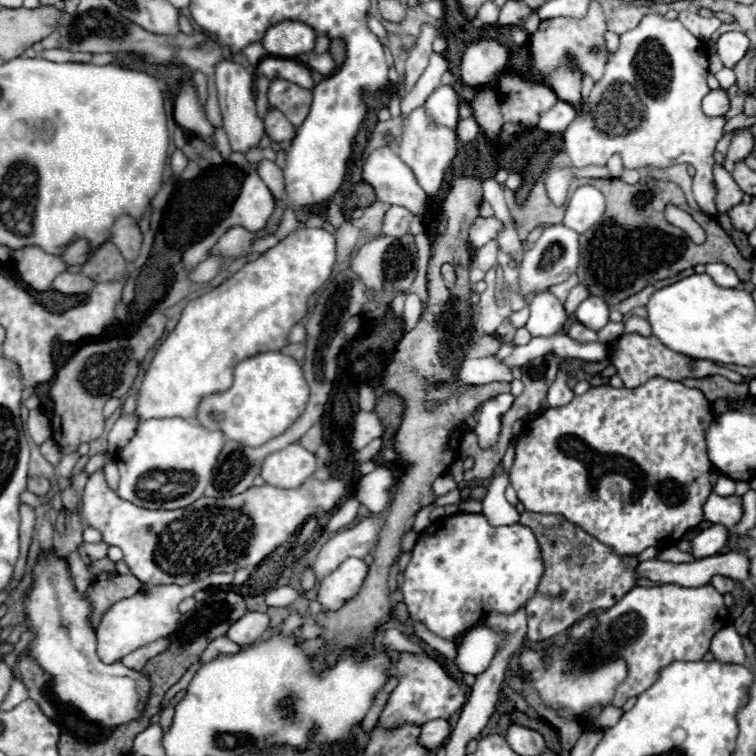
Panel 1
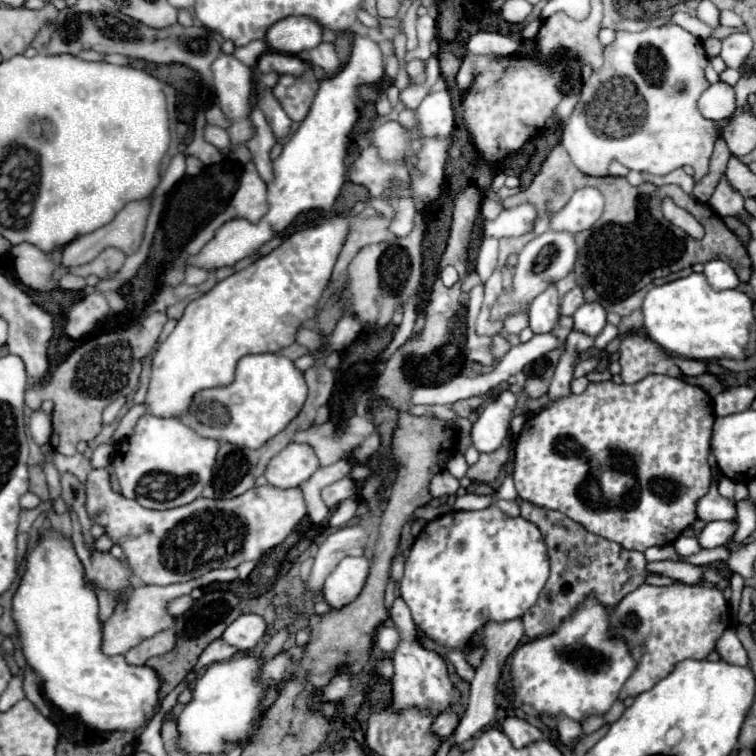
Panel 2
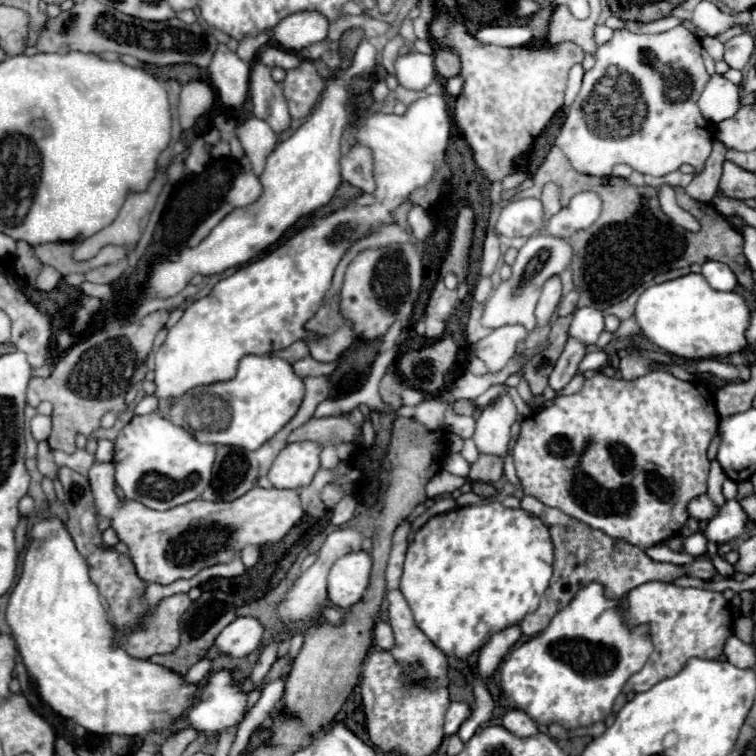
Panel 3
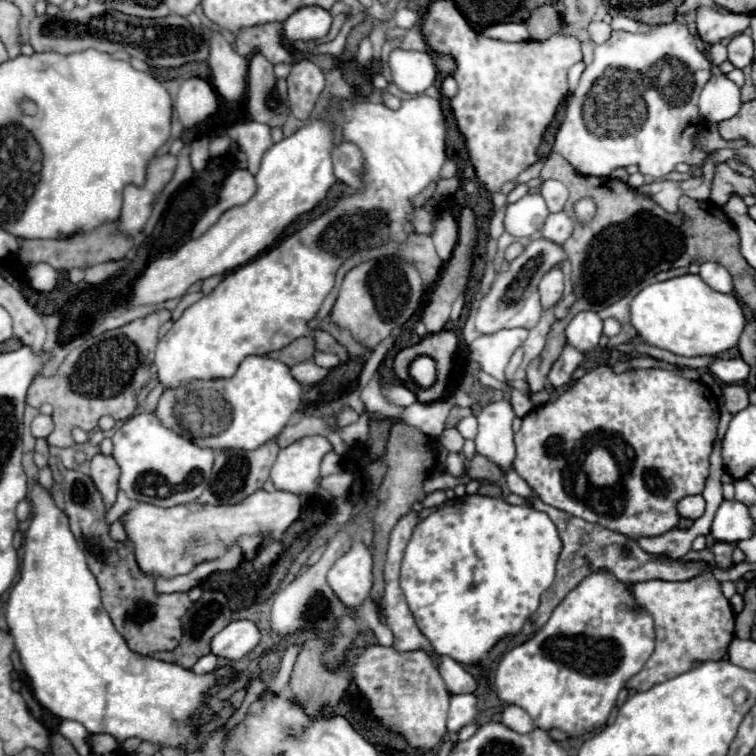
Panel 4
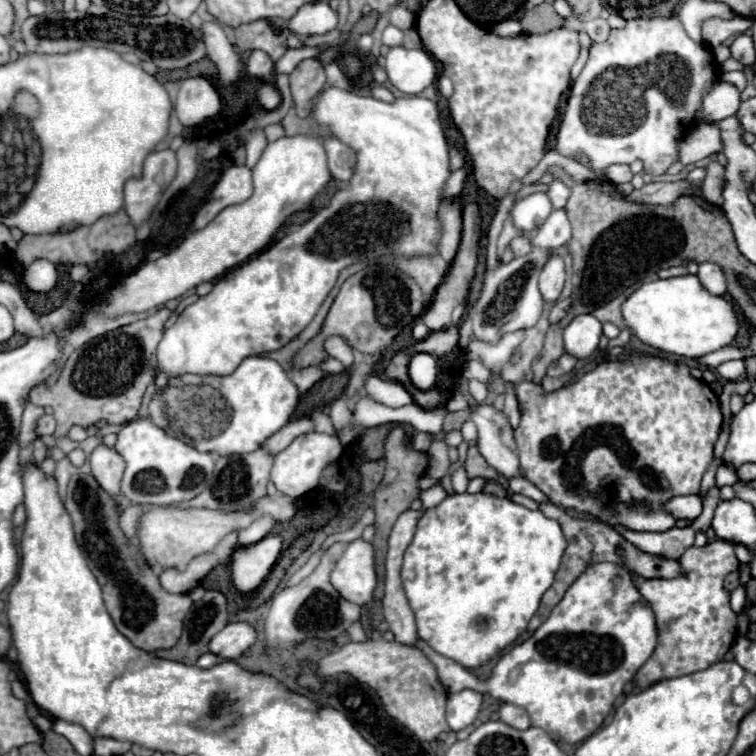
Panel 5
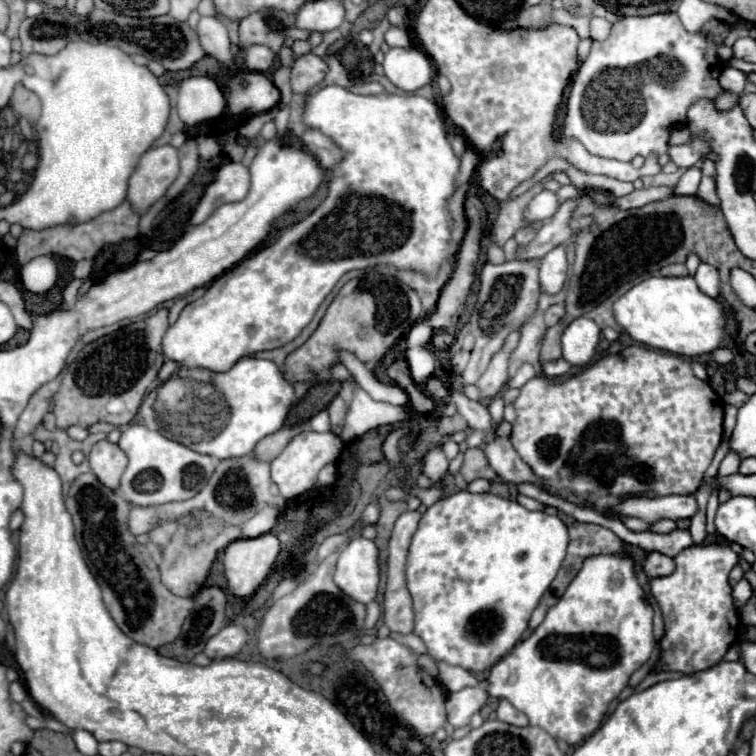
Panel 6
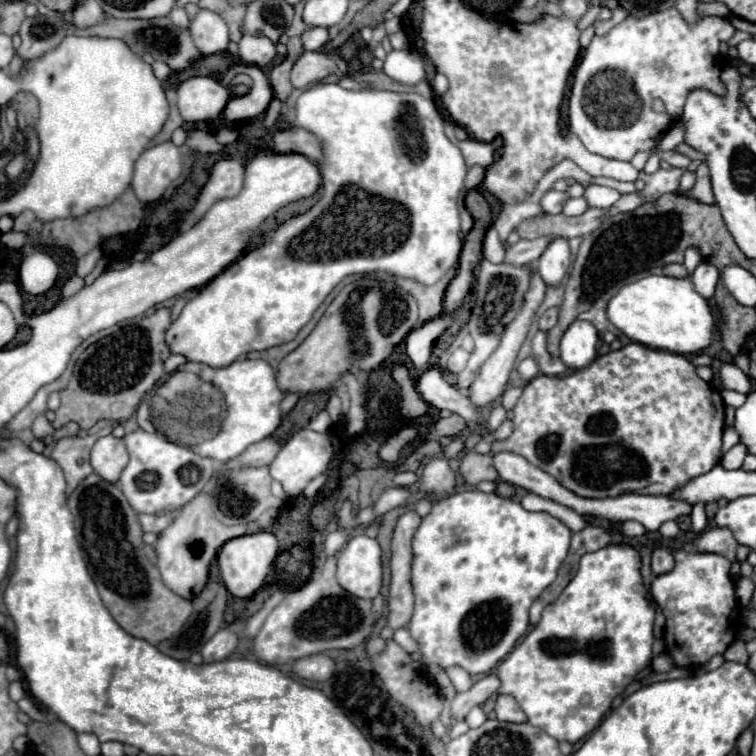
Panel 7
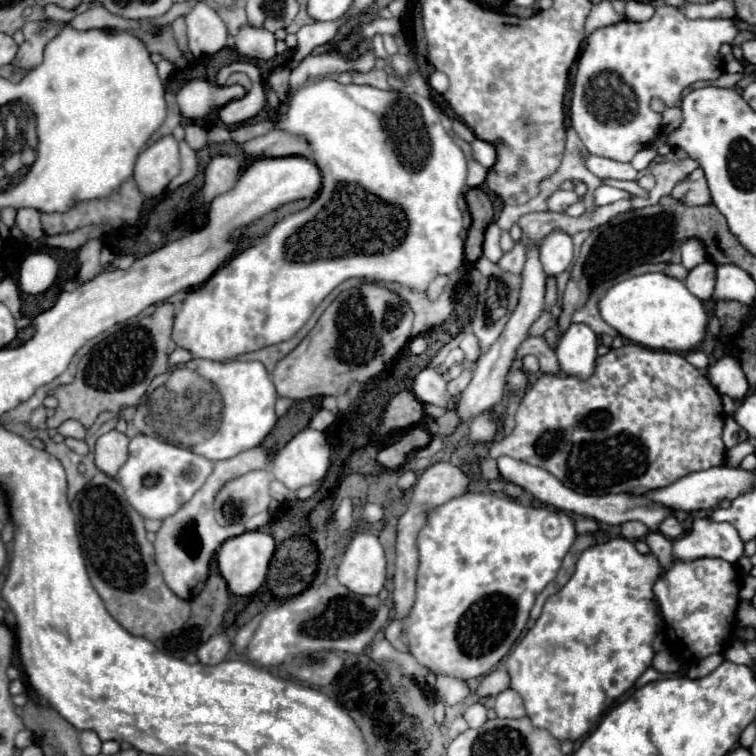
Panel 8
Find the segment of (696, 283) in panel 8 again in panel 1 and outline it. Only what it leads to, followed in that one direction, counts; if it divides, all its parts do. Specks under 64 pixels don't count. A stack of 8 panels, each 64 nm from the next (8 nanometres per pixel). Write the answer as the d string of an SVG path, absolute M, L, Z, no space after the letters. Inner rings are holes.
M714 262L714 264L706 264L706 274L714 280L714 284L722 286L722 288L736 288L740 284L736 272L722 262Z

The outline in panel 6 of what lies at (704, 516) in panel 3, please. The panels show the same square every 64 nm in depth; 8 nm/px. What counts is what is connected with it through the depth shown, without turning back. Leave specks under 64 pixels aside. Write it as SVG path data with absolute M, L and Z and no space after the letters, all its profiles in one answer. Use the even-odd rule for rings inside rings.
M628 496L620 504L612 508L614 514L620 518L636 516L646 524L656 524L662 518L678 520L678 518L692 518L698 510L694 496L662 496L662 498L648 498L648 496Z

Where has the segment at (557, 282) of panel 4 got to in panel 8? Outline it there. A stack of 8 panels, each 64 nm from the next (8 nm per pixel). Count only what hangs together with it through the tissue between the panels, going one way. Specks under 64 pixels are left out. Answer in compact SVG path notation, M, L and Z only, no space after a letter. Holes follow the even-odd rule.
M552 230L540 242L540 262L548 276L558 276L560 272L564 272L570 266L572 256L574 256L572 238L562 230Z

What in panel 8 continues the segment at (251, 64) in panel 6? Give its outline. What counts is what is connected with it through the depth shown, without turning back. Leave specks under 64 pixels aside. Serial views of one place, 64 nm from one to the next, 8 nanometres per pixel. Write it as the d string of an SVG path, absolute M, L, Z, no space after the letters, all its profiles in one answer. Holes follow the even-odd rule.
M250 24L242 26L236 34L236 50L248 58L258 58L258 60L270 60L276 56L274 50L274 34L266 32L266 28L254 28Z

